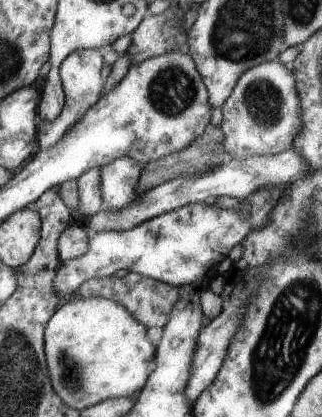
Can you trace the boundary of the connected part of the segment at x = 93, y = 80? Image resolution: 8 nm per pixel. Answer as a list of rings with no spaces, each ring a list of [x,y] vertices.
[[[75,50],[73,55],[69,54],[61,65],[60,78],[63,83],[64,95],[67,97],[65,107],[55,122],[43,122],[40,131],[40,149],[46,150],[56,145],[69,129],[87,113],[88,109],[99,101],[103,89],[103,55],[99,50]]]

